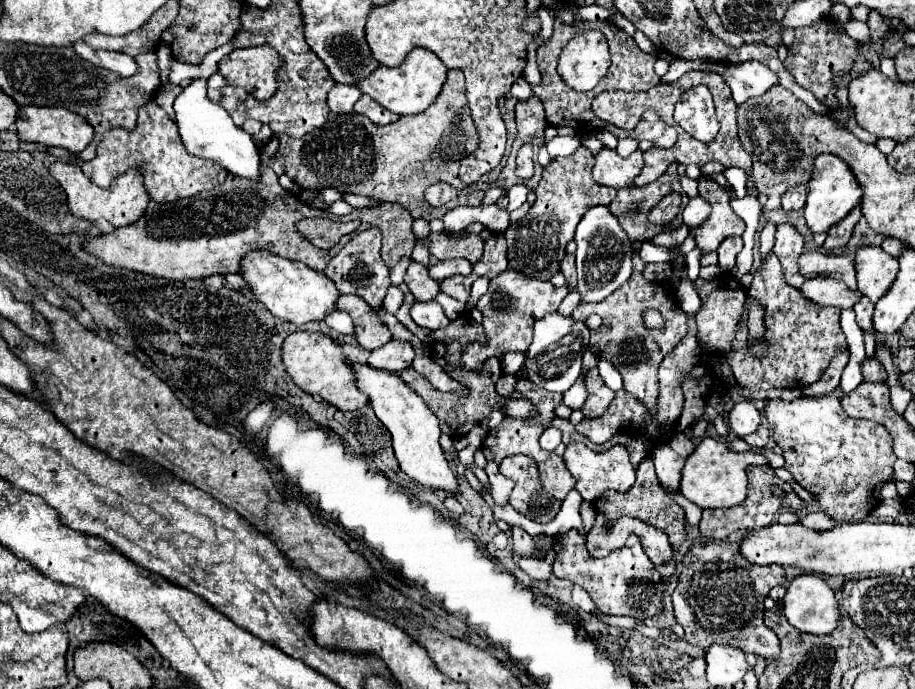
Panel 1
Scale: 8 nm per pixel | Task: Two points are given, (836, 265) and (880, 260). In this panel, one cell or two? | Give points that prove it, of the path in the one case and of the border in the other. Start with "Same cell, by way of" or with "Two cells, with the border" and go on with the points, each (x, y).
Two cells, with the border (854, 255), (857, 281), (856, 290)

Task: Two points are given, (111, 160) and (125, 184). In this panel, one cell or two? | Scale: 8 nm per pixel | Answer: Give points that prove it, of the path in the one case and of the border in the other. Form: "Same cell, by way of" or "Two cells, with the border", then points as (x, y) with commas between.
Two cells, with the border (80, 163), (85, 176), (101, 188), (108, 188), (117, 176), (128, 172), (130, 169), (136, 168), (140, 170), (150, 200)

